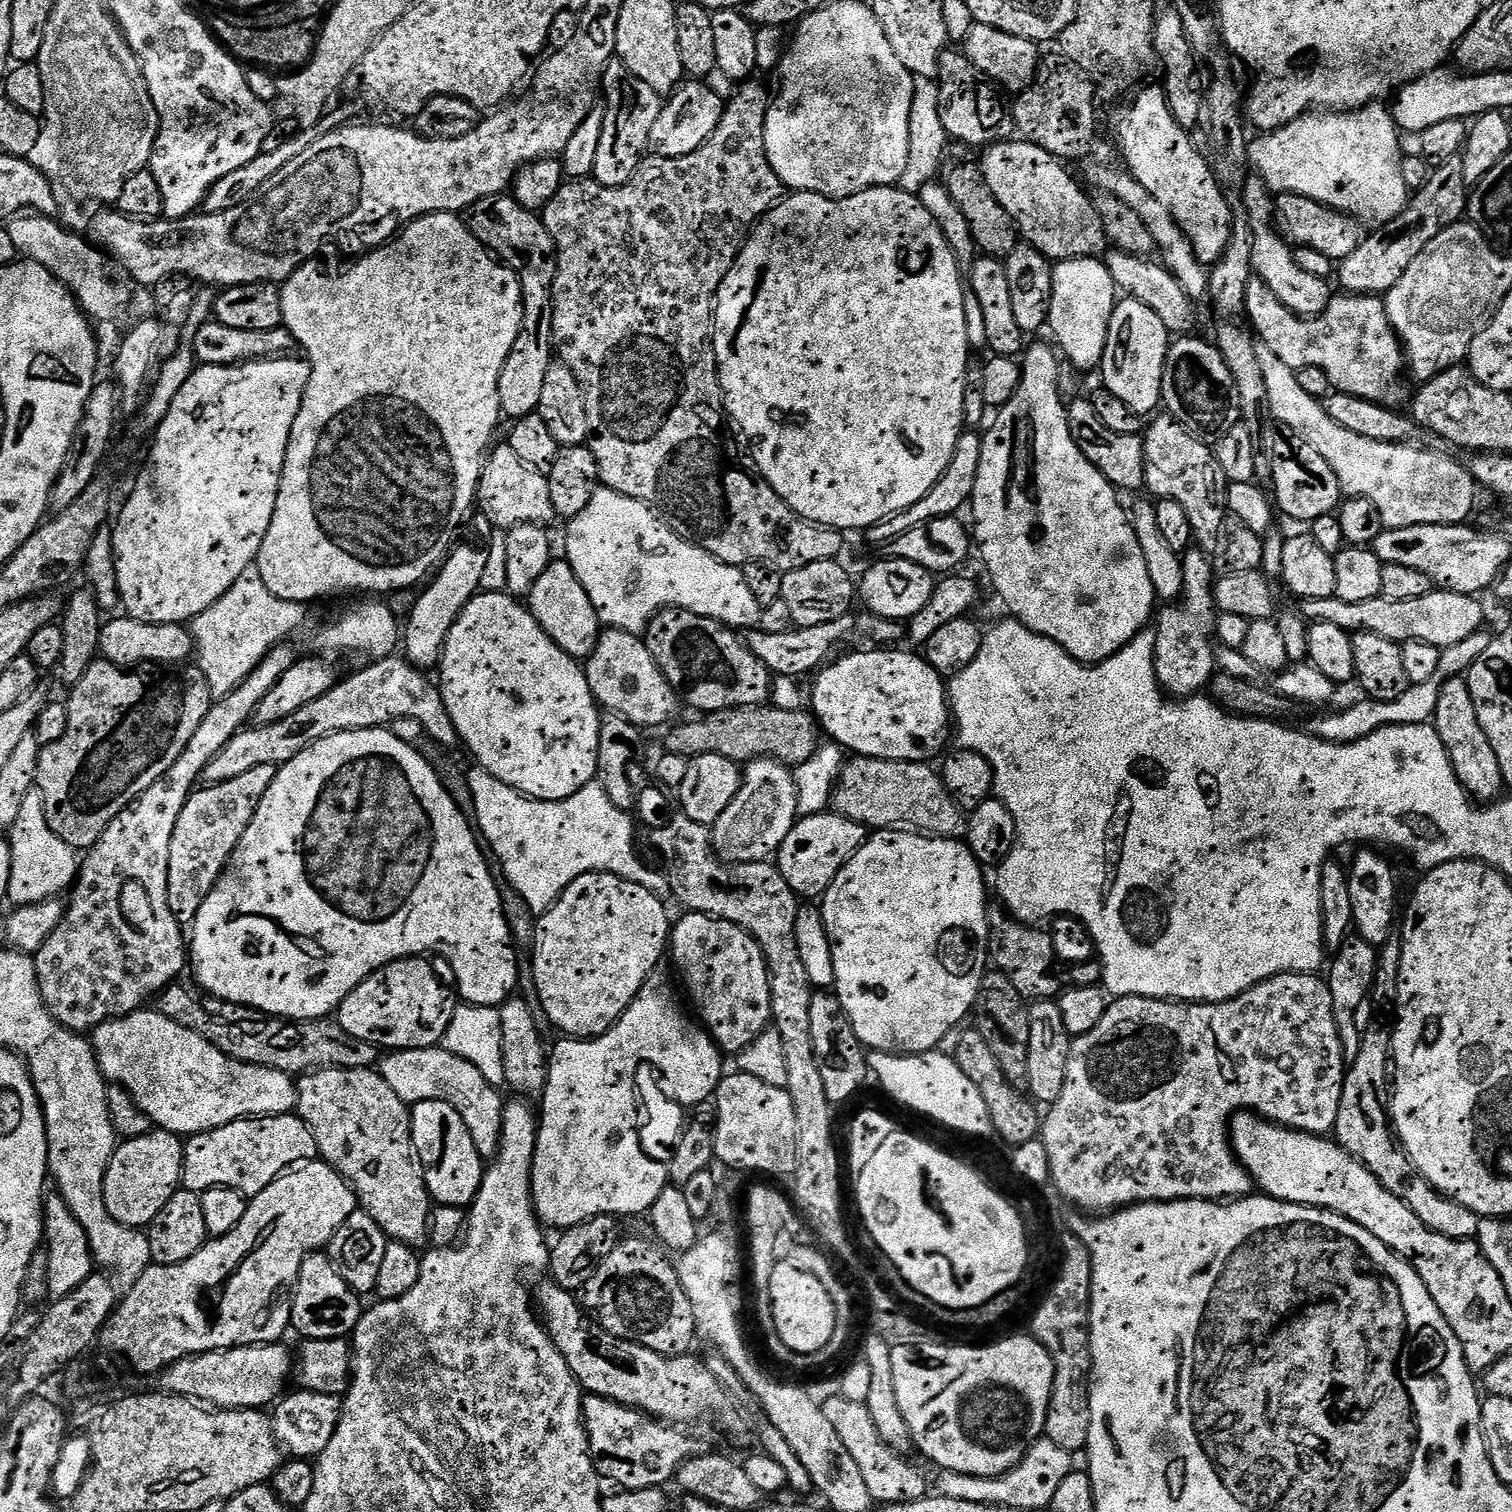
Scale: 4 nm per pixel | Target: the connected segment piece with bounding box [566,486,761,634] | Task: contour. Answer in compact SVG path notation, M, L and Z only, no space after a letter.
M600 486L590 498L590 506L586 506L586 510L582 510L582 514L578 514L573 520L567 521L566 559L574 574L578 574L578 582L582 582L582 590L586 590L596 611L596 617L605 629L617 628L637 634L643 633L653 614L662 608L685 608L699 616L713 618L759 617L760 604L754 602L754 594L750 594L743 571L737 565L724 564L697 544L683 540L655 514L657 515L643 500L635 500Z

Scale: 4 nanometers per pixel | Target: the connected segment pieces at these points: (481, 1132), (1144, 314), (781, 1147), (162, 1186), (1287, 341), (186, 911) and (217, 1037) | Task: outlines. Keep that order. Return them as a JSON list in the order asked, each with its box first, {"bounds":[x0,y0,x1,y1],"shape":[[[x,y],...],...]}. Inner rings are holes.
[{"bounds":[378,1046,506,1158],"shape":[[[441,1046],[392,1050],[385,1056],[388,1057],[379,1061],[378,1071],[382,1078],[386,1078],[386,1082],[390,1082],[390,1090],[394,1090],[394,1094],[398,1094],[404,1104],[411,1106],[437,1100],[454,1106],[462,1122],[466,1122],[466,1130],[470,1130],[470,1138],[474,1138],[478,1154],[485,1158],[495,1157],[506,1100],[499,1096],[498,1088],[482,1076],[478,1066],[448,1053]]]},{"bounds":[1098,298,1170,418],"shape":[[[1131,298],[1121,299],[1117,303],[1110,318],[1104,356],[1100,359],[1098,372],[1104,375],[1103,387],[1108,388],[1110,394],[1122,398],[1122,402],[1126,402],[1126,406],[1130,406],[1130,410],[1141,418],[1161,407],[1162,370],[1169,343],[1170,333],[1166,326],[1162,326],[1158,314],[1150,310],[1150,306],[1142,306],[1142,302]]]},{"bounds":[715,1070,796,1176],"shape":[[[739,1070],[725,1075],[716,1087],[715,1159],[732,1168],[773,1172],[784,1176],[796,1171],[796,1119],[787,1088],[766,1086],[759,1078]]]},{"bounds":[104,1130,185,1229],"shape":[[[153,1130],[123,1141],[110,1158],[104,1179],[104,1201],[110,1218],[127,1228],[147,1229],[162,1206],[182,1187],[185,1141],[175,1132]]]},{"bounds":[1244,278,1406,405],"shape":[[[1254,278],[1246,286],[1244,311],[1259,343],[1270,346],[1286,366],[1293,370],[1318,366],[1337,392],[1372,400],[1376,404],[1399,405],[1400,392],[1392,387],[1400,371],[1405,371],[1406,352],[1400,337],[1392,329],[1384,300],[1379,295],[1336,294],[1320,316],[1299,316],[1274,298],[1274,290],[1270,290],[1266,282]]]},{"bounds":[168,764,277,926],"shape":[[[275,764],[254,766],[254,770],[246,770],[246,774],[241,774],[238,778],[230,778],[230,782],[197,787],[186,802],[186,806],[182,806],[182,814],[178,814],[178,822],[174,825],[174,838],[170,838],[168,871],[170,910],[182,926],[191,926],[196,921],[198,910],[202,910],[202,902],[206,902],[210,890],[214,890],[238,842],[242,842],[242,834],[246,834],[246,826],[250,826],[262,798],[266,798],[266,790],[270,790],[270,782],[274,782],[277,771]]]},{"bounds":[155,982,377,1074],"shape":[[[177,982],[163,988],[159,996],[155,997],[155,1011],[170,1018],[170,1022],[178,1022],[178,1026],[186,1026],[186,1030],[194,1030],[231,1060],[241,1060],[244,1064],[257,1064],[289,1074],[307,1074],[322,1068],[372,1068],[377,1063],[376,1045],[346,1034],[346,1030],[342,1030],[335,1019],[285,1022],[280,1018],[272,1018],[267,1021],[268,1025],[239,1028],[206,1014],[203,1003],[199,999],[196,1001],[182,985]]]}]

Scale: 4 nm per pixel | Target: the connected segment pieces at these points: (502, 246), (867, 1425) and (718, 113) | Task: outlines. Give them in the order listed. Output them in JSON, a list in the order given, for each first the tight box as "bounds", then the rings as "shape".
[{"bounds":[466,195,556,278],"shape":[[[515,195],[487,196],[474,202],[466,210],[466,223],[485,248],[495,250],[497,253],[504,252],[507,248],[512,252],[521,252],[522,255],[528,256],[530,271],[541,272],[545,278],[556,275],[555,259],[551,255],[539,256],[539,252],[555,253],[556,243],[550,238],[543,219],[529,208],[523,208]]]},{"bounds":[822,1394,929,1505],"shape":[[[833,1394],[828,1401],[823,1401],[822,1410],[826,1414],[826,1422],[830,1422],[834,1430],[838,1430],[838,1438],[842,1438],[842,1446],[850,1450],[858,1470],[862,1470],[866,1490],[870,1490],[877,1505],[918,1502],[929,1495],[927,1478],[914,1465],[907,1464],[901,1453],[895,1452],[890,1445],[882,1442],[882,1434],[878,1434],[874,1420],[870,1418],[867,1404],[850,1402],[850,1398]]]},{"bounds":[647,83,725,158],"shape":[[[677,83],[667,93],[668,101],[661,106],[660,112],[658,108],[653,115],[647,147],[647,151],[653,156],[678,158],[698,150],[698,146],[702,146],[710,138],[710,134],[714,134],[718,122],[724,117],[725,97],[722,98],[714,89],[707,88],[704,85],[707,83],[684,83],[688,84]]]}]

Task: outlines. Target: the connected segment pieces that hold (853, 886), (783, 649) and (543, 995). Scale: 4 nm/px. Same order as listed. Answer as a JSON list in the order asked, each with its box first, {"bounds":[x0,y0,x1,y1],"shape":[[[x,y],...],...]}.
[{"bounds":[822,830,990,1054],"shape":[[[876,830],[865,839],[864,844],[850,859],[846,862],[846,866],[842,866],[842,870],[838,870],[838,874],[834,878],[834,882],[824,891],[822,903],[824,903],[824,932],[828,935],[828,948],[832,951],[832,976],[836,979],[836,988],[834,994],[840,999],[840,1005],[844,1007],[844,1013],[848,1015],[850,1026],[854,1030],[854,1034],[864,1045],[865,1049],[874,1052],[894,1052],[897,1054],[911,1054],[914,1052],[931,1052],[936,1049],[938,1042],[945,1037],[946,1032],[951,1027],[958,1027],[965,1023],[964,1019],[969,1019],[970,1013],[976,1006],[976,995],[980,989],[980,983],[984,977],[986,969],[990,964],[988,955],[988,910],[990,901],[988,901],[988,892],[984,889],[984,872],[985,869],[974,858],[974,854],[968,848],[967,843],[963,839],[943,840],[941,836],[925,836],[907,830]]]},{"bounds":[746,614,906,677],"shape":[[[849,614],[838,618],[834,622],[822,622],[822,626],[810,626],[809,628],[797,628],[794,626],[782,634],[766,634],[759,630],[753,630],[749,636],[746,636],[746,643],[749,650],[768,668],[768,671],[780,677],[804,676],[807,672],[809,674],[813,673],[821,667],[824,661],[827,661],[833,655],[831,652],[843,640],[850,639],[855,632],[872,632],[872,640],[876,643],[873,645],[876,646],[896,646],[899,645],[896,644],[899,640],[903,641],[905,639],[906,628],[901,621],[887,620],[881,616],[873,616],[871,614],[863,615],[855,620],[855,615]]]},{"bounds":[530,872,670,1040],"shape":[[[591,872],[582,878],[578,878],[558,897],[550,911],[543,913],[536,920],[536,932],[532,935],[530,951],[532,951],[532,972],[530,978],[536,984],[536,993],[540,996],[540,1008],[548,1015],[548,1020],[556,1028],[561,1028],[563,1035],[568,1038],[579,1038],[581,1040],[591,1040],[594,1036],[600,1036],[606,1030],[615,1026],[616,1019],[624,1013],[634,1002],[634,998],[639,994],[640,988],[646,983],[649,976],[657,971],[660,959],[665,959],[666,949],[670,944],[670,919],[665,901],[657,898],[646,886],[638,886],[629,880],[623,880],[621,876],[615,876],[609,872]]]}]

